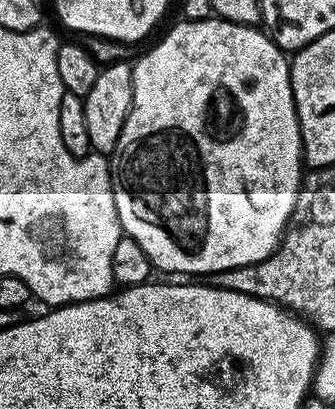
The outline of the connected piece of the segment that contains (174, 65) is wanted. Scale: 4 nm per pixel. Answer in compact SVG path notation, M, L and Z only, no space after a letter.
M209 18L206 20L185 20L181 19L180 24L176 24L140 61L132 64L132 109L126 118L126 122L122 126L122 134L118 138L118 146L114 146L114 150L110 153L110 167L112 169L112 193L114 194L114 206L118 210L118 228L121 233L130 238L134 238L134 242L138 242L138 246L142 246L142 250L146 253L146 258L150 258L153 269L157 273L160 272L181 272L184 278L204 278L209 274L225 272L231 268L241 268L242 266L250 266L251 264L260 264L266 258L270 258L276 253L276 247L280 244L280 237L283 236L285 228L288 227L288 221L292 219L292 211L296 208L298 202L298 194L302 187L302 165L304 164L304 147L300 141L300 123L298 122L298 114L296 113L296 103L294 102L294 94L290 86L290 74L288 73L289 57L285 55L282 49L272 41L272 37L267 31L261 30L259 27L250 24L235 24L229 20L219 18Z

